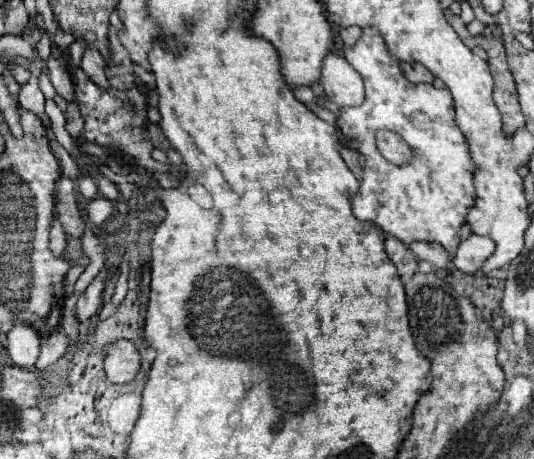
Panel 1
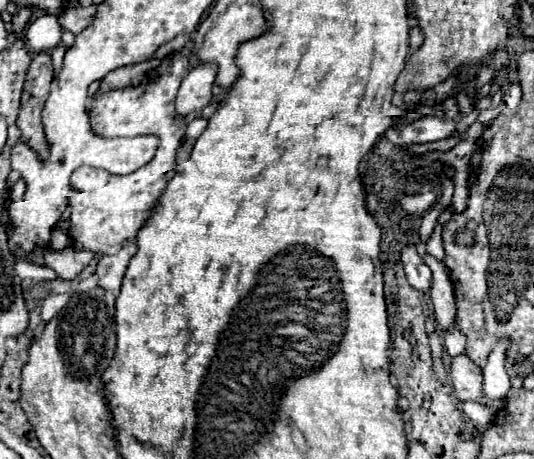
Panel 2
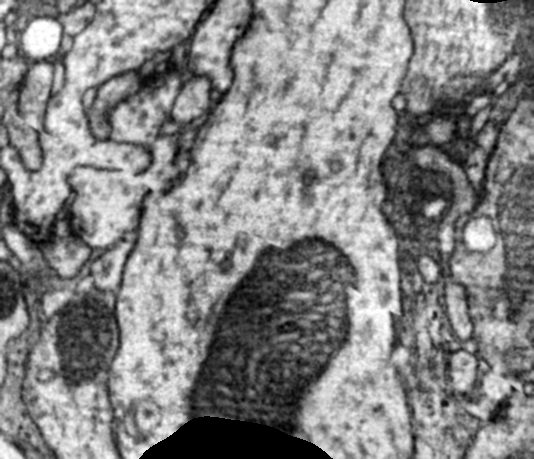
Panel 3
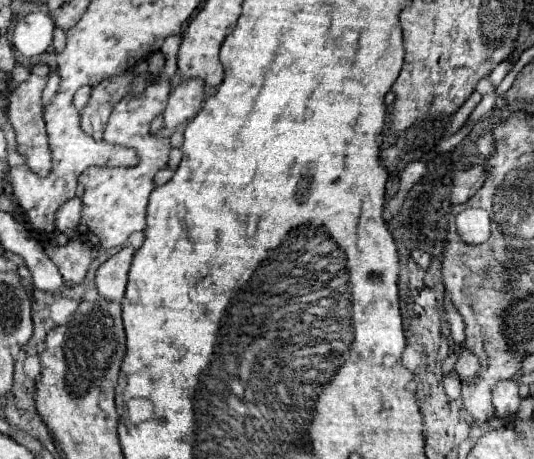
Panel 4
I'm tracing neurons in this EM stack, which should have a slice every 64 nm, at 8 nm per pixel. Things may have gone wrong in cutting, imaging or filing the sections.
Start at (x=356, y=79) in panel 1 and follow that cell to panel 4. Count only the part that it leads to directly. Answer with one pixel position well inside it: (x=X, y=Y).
(x=183, y=104)

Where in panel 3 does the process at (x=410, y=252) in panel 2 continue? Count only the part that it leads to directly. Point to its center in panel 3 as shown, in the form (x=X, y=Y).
(x=428, y=268)

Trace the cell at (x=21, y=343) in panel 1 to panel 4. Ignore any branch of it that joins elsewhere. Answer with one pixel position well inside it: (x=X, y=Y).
(x=505, y=396)

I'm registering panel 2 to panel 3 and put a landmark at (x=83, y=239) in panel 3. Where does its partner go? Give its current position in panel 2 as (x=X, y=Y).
(x=82, y=244)

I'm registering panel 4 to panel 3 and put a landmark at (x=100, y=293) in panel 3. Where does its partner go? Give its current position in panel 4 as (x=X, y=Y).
(x=106, y=297)

